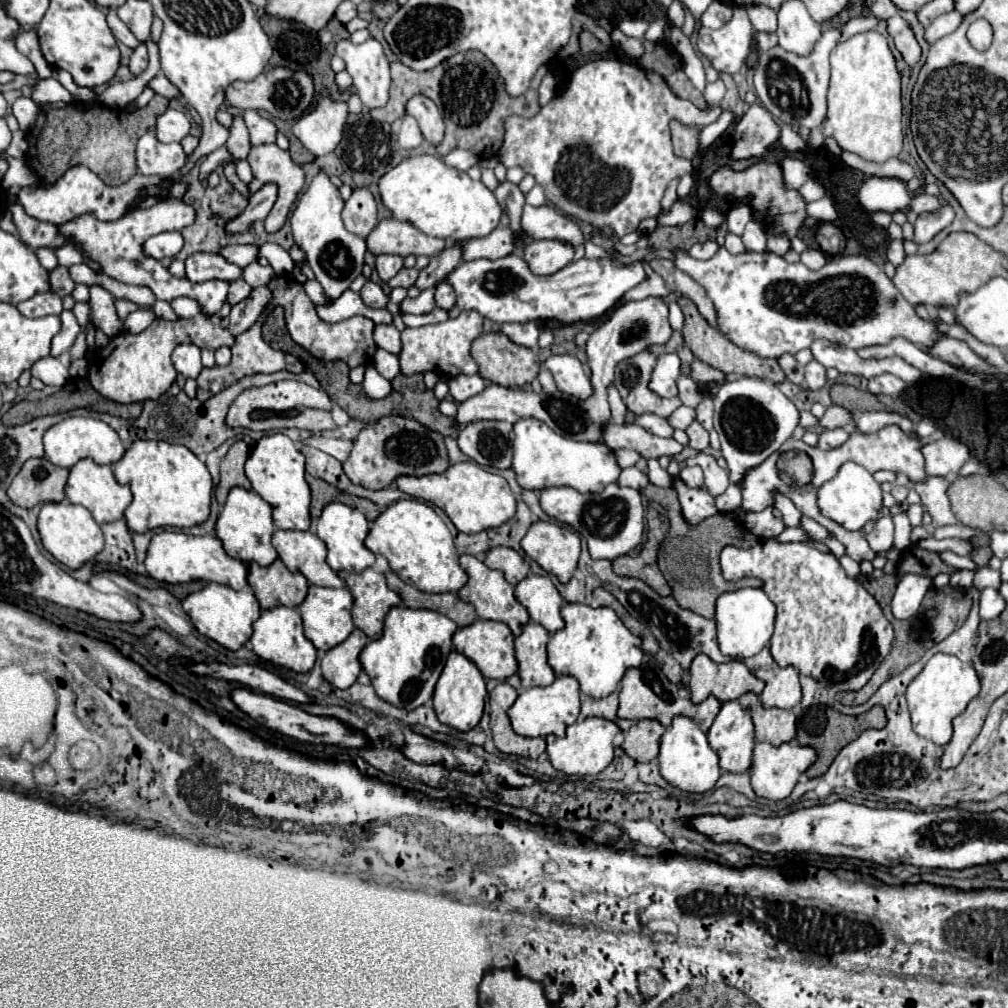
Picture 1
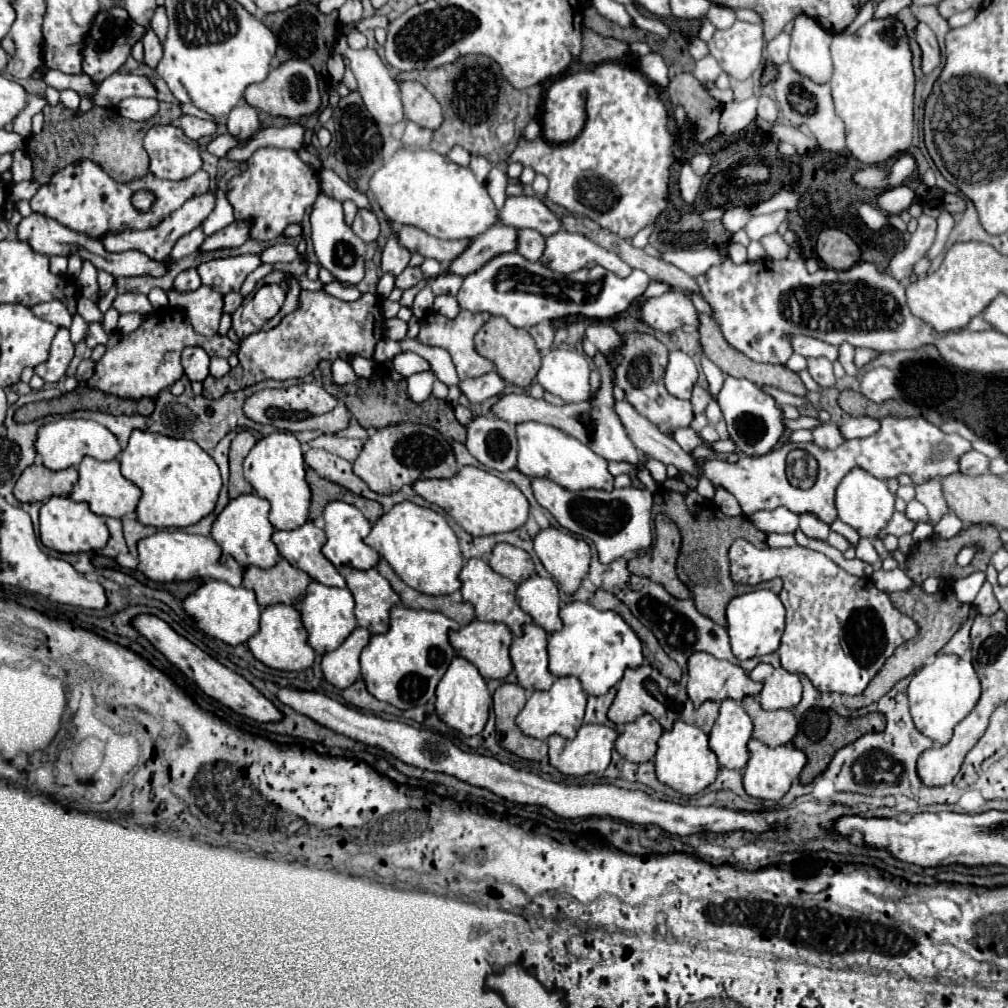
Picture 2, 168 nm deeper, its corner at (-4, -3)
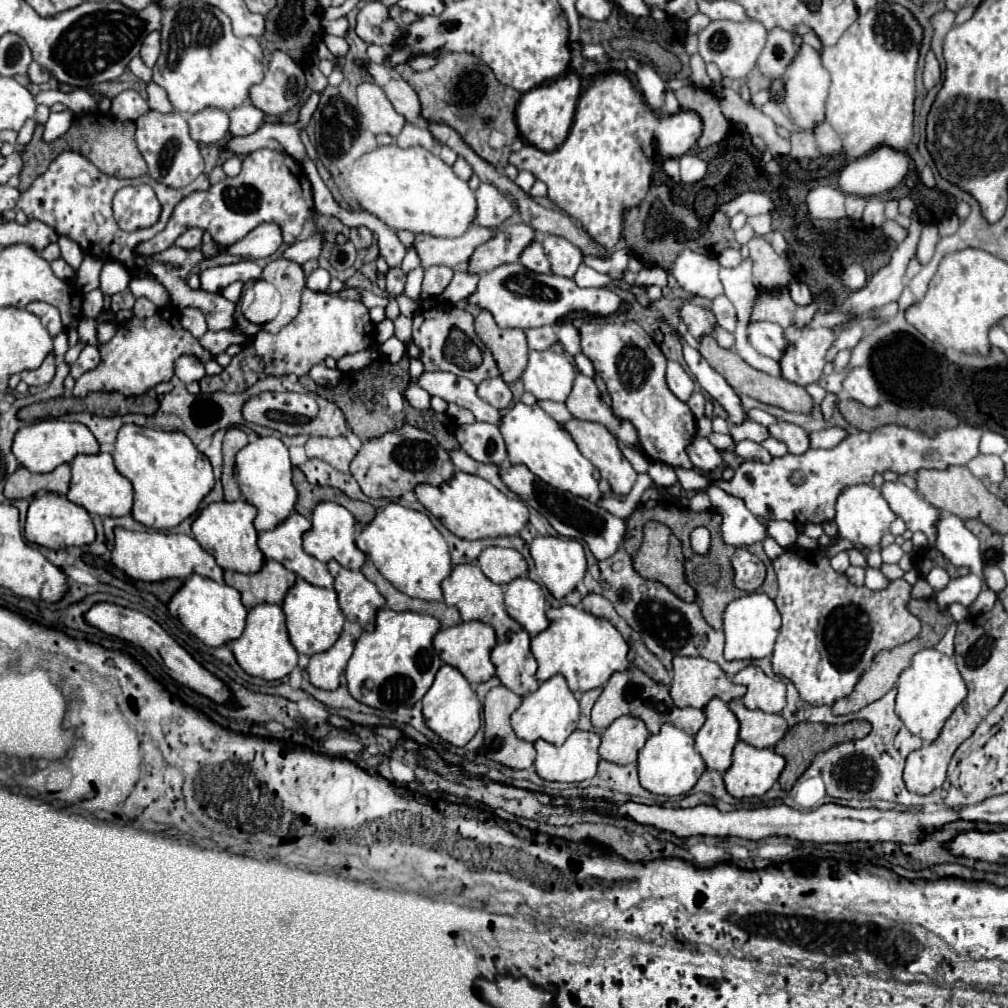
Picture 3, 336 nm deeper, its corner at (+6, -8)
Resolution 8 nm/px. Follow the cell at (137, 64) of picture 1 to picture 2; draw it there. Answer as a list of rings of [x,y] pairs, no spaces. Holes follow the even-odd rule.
[[[149,28],[141,42],[143,42],[143,46],[145,46],[143,64],[149,66],[149,68],[157,68],[157,64],[159,64],[159,60],[161,60],[161,56],[163,56],[163,46],[161,46],[161,42],[157,40],[155,32]]]

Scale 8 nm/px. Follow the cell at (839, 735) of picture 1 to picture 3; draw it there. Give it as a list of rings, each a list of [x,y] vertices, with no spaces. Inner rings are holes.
[[[851,721],[845,725],[825,725],[825,723],[797,723],[795,727],[791,727],[785,737],[775,745],[775,753],[781,755],[785,759],[785,771],[781,771],[781,779],[779,785],[783,791],[789,791],[797,777],[809,767],[809,763],[813,761],[815,753],[819,751],[827,751],[833,745],[845,743],[845,741],[855,741],[855,739],[863,739],[865,735],[869,735],[871,725],[867,721]]]

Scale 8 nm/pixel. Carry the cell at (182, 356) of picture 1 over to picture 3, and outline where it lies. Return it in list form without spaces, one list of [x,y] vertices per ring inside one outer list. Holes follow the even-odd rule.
[[[183,355],[175,361],[175,375],[185,383],[193,383],[193,381],[201,381],[205,377],[205,369],[203,363],[193,357],[193,355]]]

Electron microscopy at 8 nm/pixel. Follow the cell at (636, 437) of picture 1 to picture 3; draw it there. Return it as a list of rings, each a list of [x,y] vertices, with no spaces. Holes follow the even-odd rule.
[[[745,421],[745,423],[741,423],[741,425],[731,425],[731,431],[729,431],[731,435],[733,435],[733,439],[735,441],[743,441],[743,439],[749,439],[749,441],[755,441],[755,443],[761,443],[763,439],[767,439],[769,437],[769,431],[763,427],[763,425],[759,425],[759,423],[753,423],[753,421]]]

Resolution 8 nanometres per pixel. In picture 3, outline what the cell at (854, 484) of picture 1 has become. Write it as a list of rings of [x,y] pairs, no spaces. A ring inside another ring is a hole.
[[[853,485],[847,487],[839,499],[837,499],[837,515],[835,523],[839,527],[839,535],[849,539],[851,543],[861,543],[865,547],[875,547],[881,543],[881,537],[889,531],[889,525],[897,519],[897,515],[891,511],[879,489],[873,485]]]

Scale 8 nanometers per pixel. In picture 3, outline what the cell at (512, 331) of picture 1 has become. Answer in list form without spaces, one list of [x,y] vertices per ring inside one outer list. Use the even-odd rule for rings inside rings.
[[[537,327],[537,329],[529,329],[527,331],[527,341],[529,341],[529,349],[535,351],[543,351],[549,349],[551,345],[557,343],[557,335],[553,327]]]

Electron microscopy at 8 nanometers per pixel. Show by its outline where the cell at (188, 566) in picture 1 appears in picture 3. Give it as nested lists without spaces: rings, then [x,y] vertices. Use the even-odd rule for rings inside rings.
[[[115,527],[111,561],[129,577],[141,581],[163,581],[171,577],[187,579],[193,573],[199,573],[219,583],[223,581],[223,569],[215,563],[213,555],[209,555],[191,535],[165,531],[129,531],[123,527]]]

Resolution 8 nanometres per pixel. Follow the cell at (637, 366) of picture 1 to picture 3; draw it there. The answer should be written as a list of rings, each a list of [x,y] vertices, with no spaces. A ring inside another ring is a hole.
[[[633,321],[627,323],[585,323],[581,327],[581,347],[583,347],[583,355],[587,355],[593,365],[597,375],[605,381],[607,391],[611,395],[611,411],[615,417],[629,421],[639,437],[639,449],[643,451],[643,455],[649,461],[661,461],[667,463],[671,467],[683,467],[683,469],[695,469],[693,463],[689,461],[689,455],[685,451],[685,447],[695,439],[697,435],[697,425],[695,425],[695,417],[689,411],[689,405],[679,401],[671,389],[667,387],[665,381],[665,367],[667,367],[667,359],[661,353],[661,349],[655,345],[655,341],[645,333],[643,327],[639,327]]]

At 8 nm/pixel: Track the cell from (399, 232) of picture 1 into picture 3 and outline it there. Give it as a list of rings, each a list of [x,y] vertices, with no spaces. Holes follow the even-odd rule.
[[[471,223],[469,231],[457,239],[441,239],[433,235],[417,235],[415,249],[419,251],[423,269],[431,265],[447,265],[451,269],[465,267],[473,255],[473,251],[489,241],[497,229],[487,229],[481,225]]]

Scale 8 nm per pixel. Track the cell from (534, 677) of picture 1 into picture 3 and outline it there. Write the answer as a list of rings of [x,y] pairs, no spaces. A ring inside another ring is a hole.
[[[517,631],[509,641],[497,643],[491,651],[491,661],[501,685],[509,687],[517,695],[533,693],[539,687],[535,677],[537,661],[531,655],[527,631]]]

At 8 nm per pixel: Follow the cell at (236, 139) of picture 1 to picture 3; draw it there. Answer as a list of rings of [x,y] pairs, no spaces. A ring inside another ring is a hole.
[[[251,101],[229,111],[229,117],[231,117],[231,135],[235,135],[235,137],[251,135],[265,123],[263,121],[265,113],[261,109],[257,109]]]

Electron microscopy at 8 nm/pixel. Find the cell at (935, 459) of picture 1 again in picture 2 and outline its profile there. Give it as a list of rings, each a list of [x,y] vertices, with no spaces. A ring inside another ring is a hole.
[[[969,450],[967,454],[963,454],[963,458],[959,458],[959,472],[967,476],[987,474],[987,466],[989,466],[987,456],[983,456],[977,450]]]

